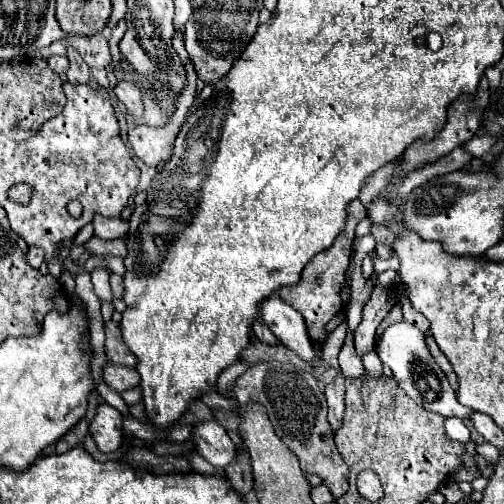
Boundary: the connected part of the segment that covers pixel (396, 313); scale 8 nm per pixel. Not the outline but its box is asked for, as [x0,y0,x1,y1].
[376,305,402,337]

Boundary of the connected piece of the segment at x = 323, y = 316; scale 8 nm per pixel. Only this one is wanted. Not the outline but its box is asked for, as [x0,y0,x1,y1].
[278,199,366,345]

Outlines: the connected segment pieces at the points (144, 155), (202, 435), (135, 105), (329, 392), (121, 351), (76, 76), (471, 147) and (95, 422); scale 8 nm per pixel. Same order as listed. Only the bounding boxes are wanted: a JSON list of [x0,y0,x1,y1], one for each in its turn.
[[128,33,196,167],[192,421,238,467],[114,81,142,115],[326,375,344,433],[104,321,136,367],[66,49,90,85],[464,137,494,157],[90,403,122,453]]

